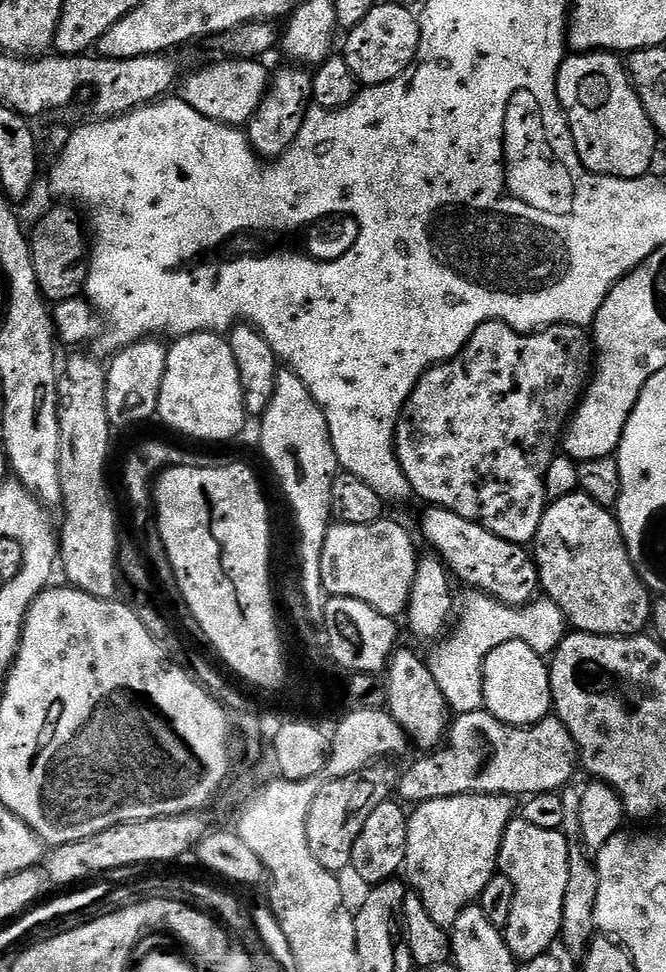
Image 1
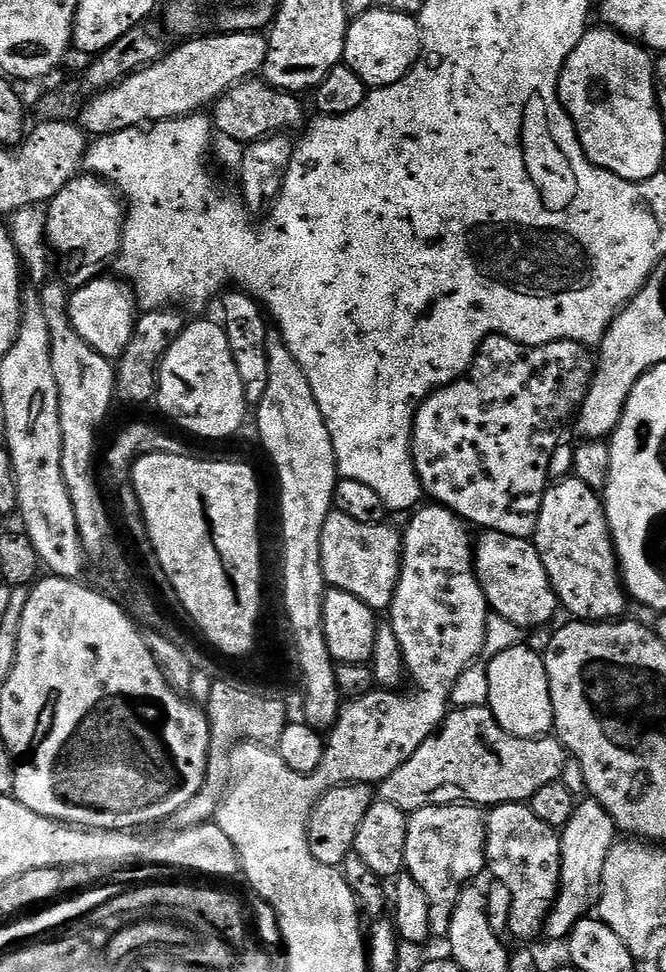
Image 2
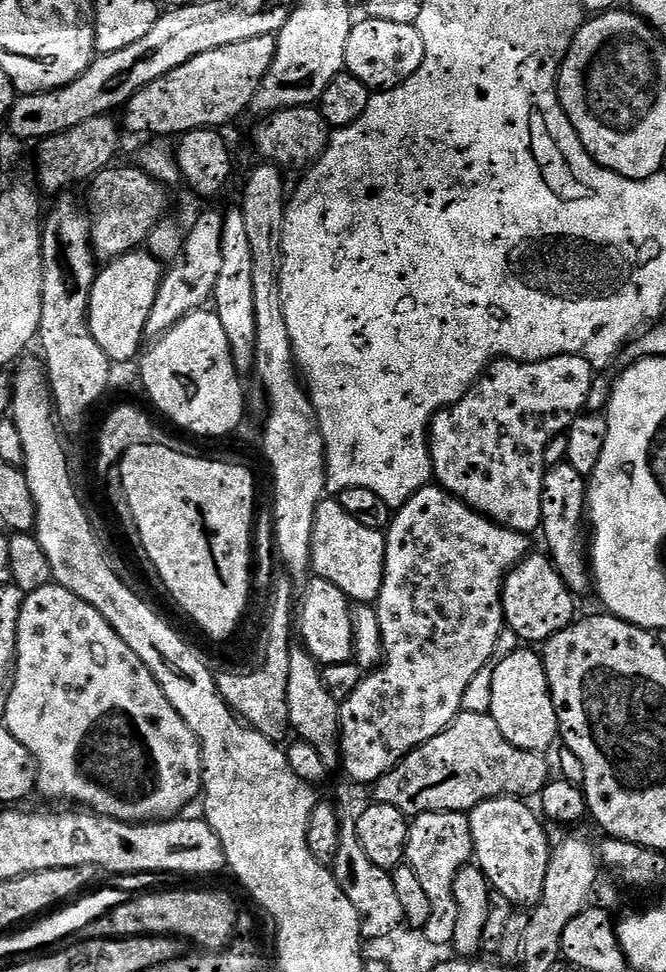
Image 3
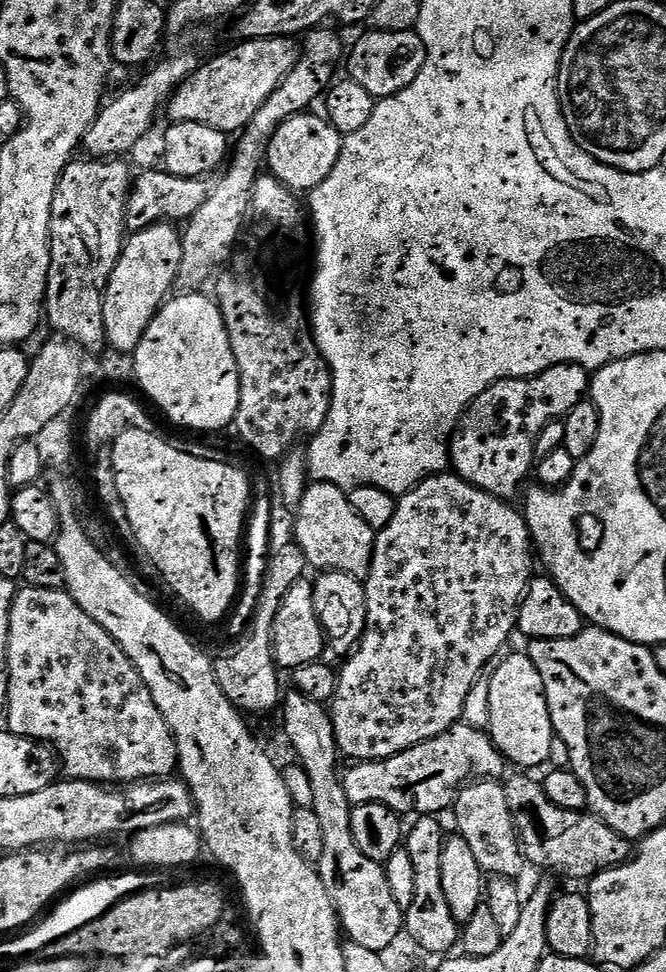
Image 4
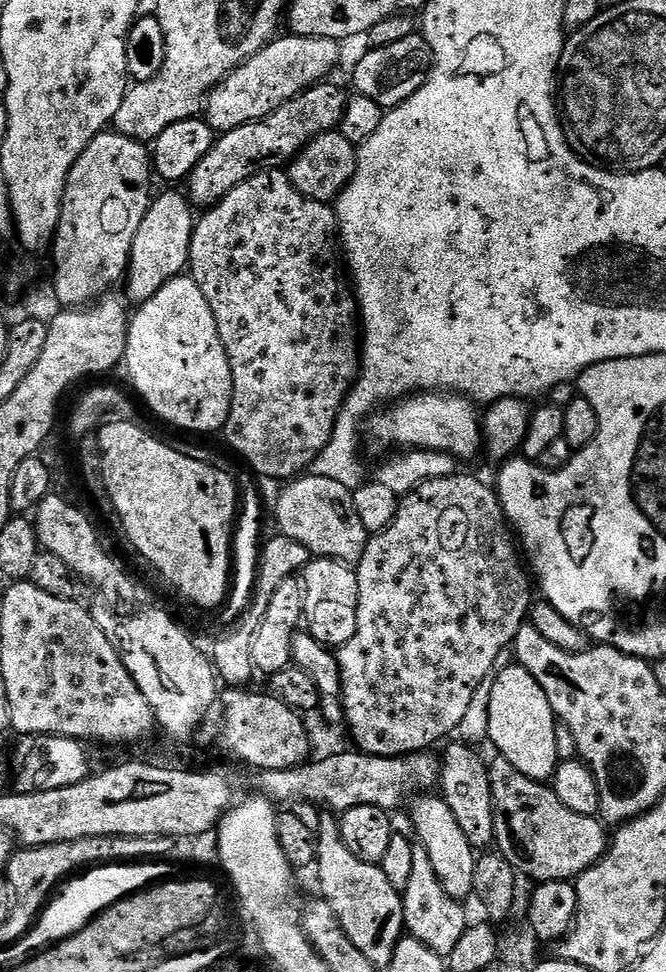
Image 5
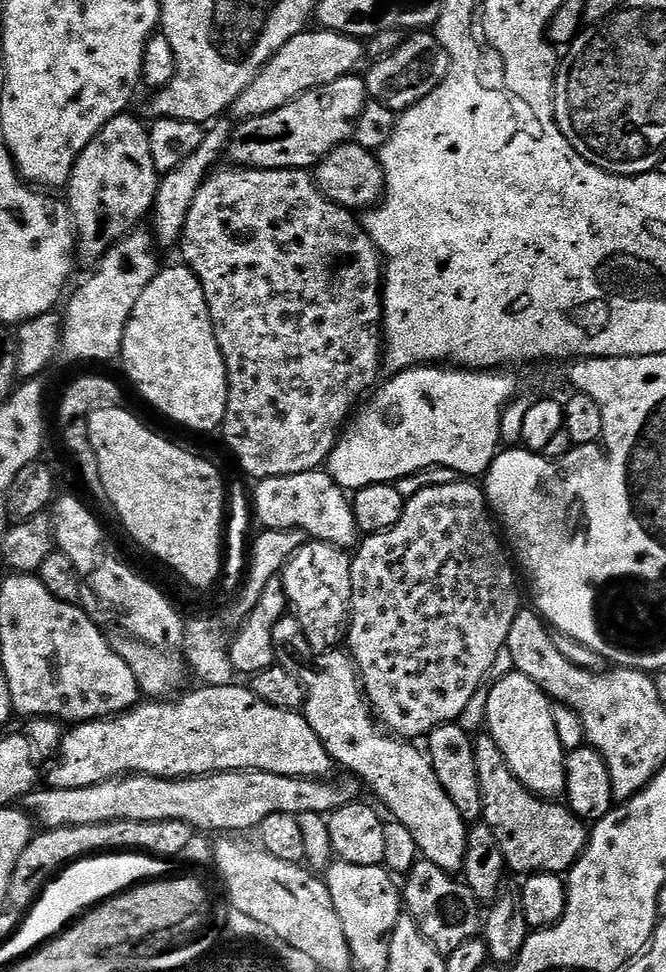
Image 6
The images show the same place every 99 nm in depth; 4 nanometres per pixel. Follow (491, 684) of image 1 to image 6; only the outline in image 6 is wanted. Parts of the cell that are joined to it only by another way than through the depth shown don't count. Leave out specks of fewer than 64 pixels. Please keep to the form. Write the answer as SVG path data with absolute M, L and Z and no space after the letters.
M512 671L508 676L497 679L487 689L488 719L486 732L502 750L510 770L524 786L545 798L564 796L566 770L565 750L558 742L558 730L554 730L553 701L530 678L521 672Z

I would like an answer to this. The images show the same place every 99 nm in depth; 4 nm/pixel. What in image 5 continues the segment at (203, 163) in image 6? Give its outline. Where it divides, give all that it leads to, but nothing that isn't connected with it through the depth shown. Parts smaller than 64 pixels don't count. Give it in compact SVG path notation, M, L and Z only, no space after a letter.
M183 191L180 192L164 192L160 197L157 195L149 203L148 213L142 218L142 226L138 226L138 234L134 234L134 246L130 250L128 271L123 281L123 291L133 305L145 304L166 282L187 269L194 208L189 197Z

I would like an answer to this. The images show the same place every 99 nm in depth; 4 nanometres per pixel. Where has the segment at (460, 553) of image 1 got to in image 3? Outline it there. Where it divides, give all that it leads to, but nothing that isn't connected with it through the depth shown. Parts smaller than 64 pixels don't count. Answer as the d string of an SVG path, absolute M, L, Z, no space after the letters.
M529 554L519 564L515 564L504 577L504 589L500 598L507 631L513 632L528 646L543 645L545 640L554 638L554 634L569 628L578 616L577 597L556 573L551 559L544 554L541 556Z

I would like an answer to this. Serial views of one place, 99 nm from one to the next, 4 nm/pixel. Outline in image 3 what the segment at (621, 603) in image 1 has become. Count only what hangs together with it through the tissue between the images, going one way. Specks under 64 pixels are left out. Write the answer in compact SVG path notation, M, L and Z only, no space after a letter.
M567 462L553 464L545 471L544 485L542 486L542 518L540 528L544 532L544 540L548 543L546 549L556 573L566 582L568 589L573 594L589 591L590 588L590 556L586 551L586 480L574 470Z

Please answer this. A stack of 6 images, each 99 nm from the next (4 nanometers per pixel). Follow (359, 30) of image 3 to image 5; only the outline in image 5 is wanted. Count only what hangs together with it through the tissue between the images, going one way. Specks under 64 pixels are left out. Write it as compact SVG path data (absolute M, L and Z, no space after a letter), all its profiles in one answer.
M413 34L402 38L400 42L390 42L381 48L372 48L356 64L352 72L353 89L356 92L366 94L366 98L374 98L384 109L397 108L410 94L414 94L428 80L428 74L432 71L432 48L423 38L423 35Z

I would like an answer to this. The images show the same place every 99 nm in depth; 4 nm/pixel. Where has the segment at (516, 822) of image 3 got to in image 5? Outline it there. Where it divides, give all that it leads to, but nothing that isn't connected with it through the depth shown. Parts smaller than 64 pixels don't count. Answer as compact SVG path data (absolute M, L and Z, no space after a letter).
M463 742L455 743L449 743L447 745L449 748L442 752L438 792L443 796L446 806L450 806L450 810L454 810L454 818L457 820L458 826L462 826L462 834L466 834L466 838L470 838L473 848L484 850L496 839L494 802L490 794L488 764L480 761L480 756L476 753L479 751L473 745Z

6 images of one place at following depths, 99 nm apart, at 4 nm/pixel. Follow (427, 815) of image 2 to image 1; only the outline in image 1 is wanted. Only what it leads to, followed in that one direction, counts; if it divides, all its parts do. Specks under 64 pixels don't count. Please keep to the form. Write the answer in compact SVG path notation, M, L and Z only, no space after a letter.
M486 794L434 798L411 809L403 871L408 872L406 880L411 891L420 897L430 918L434 918L438 926L451 930L454 922L458 922L460 912L479 901L482 890L486 890L486 882L490 882L490 878L497 875L502 838L506 834L508 823L517 812L518 804L513 797Z

